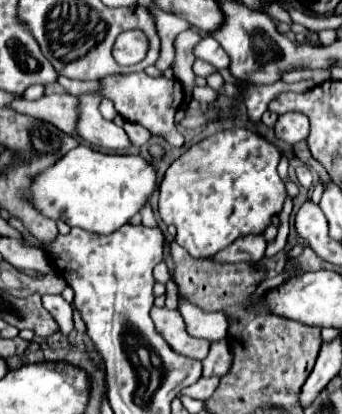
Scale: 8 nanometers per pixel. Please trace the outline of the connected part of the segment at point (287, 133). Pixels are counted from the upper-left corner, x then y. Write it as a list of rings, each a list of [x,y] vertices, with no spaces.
[[[283,113],[279,115],[279,119],[273,125],[275,129],[275,137],[289,143],[289,145],[297,145],[301,141],[307,139],[309,135],[309,119],[303,113]]]

